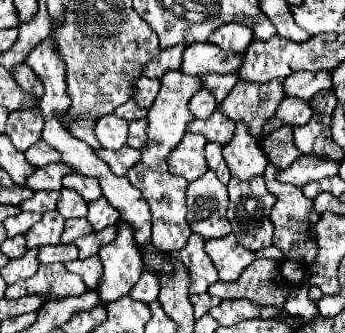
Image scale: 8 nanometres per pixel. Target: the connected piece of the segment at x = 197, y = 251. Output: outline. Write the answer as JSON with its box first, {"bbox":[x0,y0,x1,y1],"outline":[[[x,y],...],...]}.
{"bbox":[170,234,218,294],"outline":[[[192,234],[186,242],[186,246],[178,252],[170,252],[174,260],[180,260],[190,276],[190,294],[202,294],[208,290],[210,284],[218,282],[216,268],[210,260],[210,256],[204,250],[204,238],[198,234]]]}

